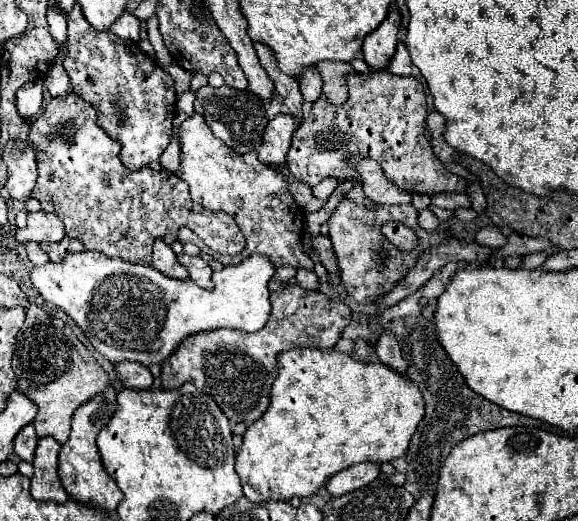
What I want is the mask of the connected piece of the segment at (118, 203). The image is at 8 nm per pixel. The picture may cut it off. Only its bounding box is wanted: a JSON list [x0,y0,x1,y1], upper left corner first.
[30,94,244,266]

